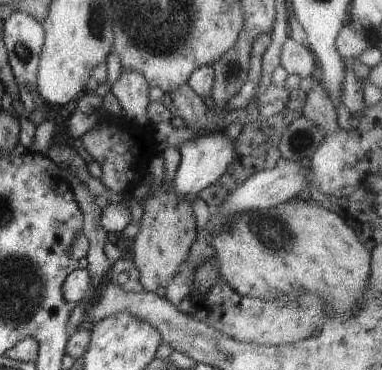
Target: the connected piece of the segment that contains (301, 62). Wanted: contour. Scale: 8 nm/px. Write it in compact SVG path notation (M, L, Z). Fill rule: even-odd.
M288 37L281 50L281 65L288 72L288 76L308 77L317 75L318 64L314 53L305 44L296 43Z

